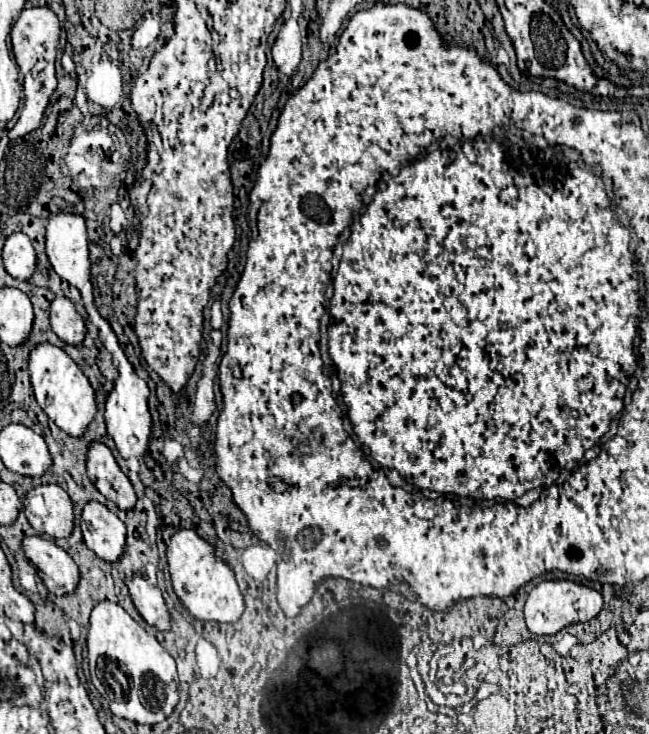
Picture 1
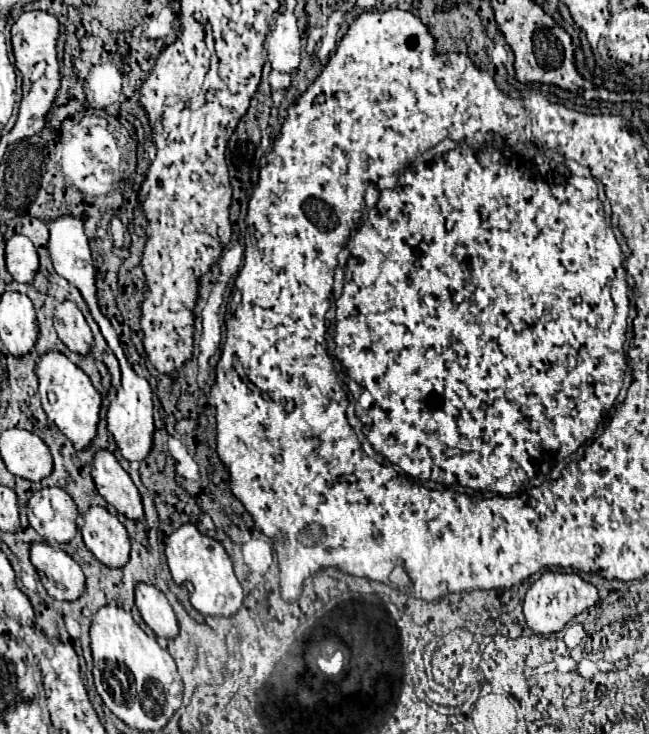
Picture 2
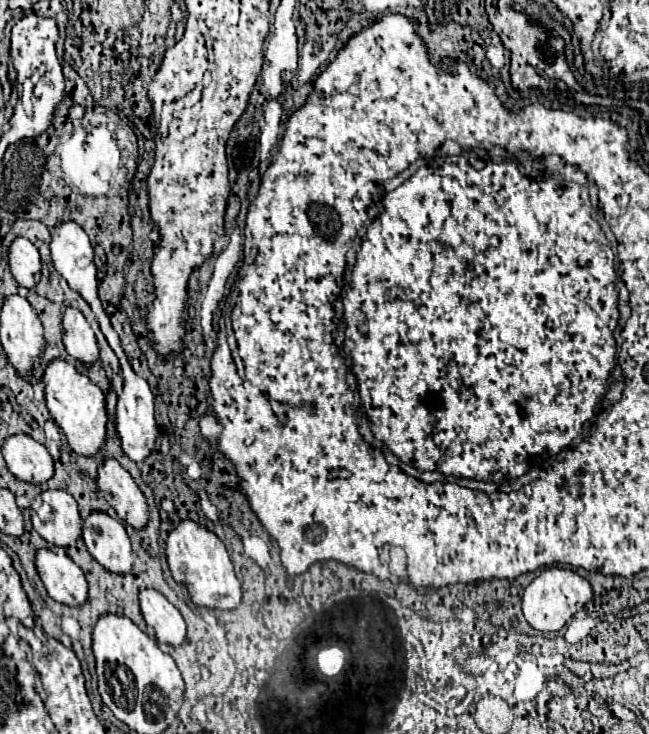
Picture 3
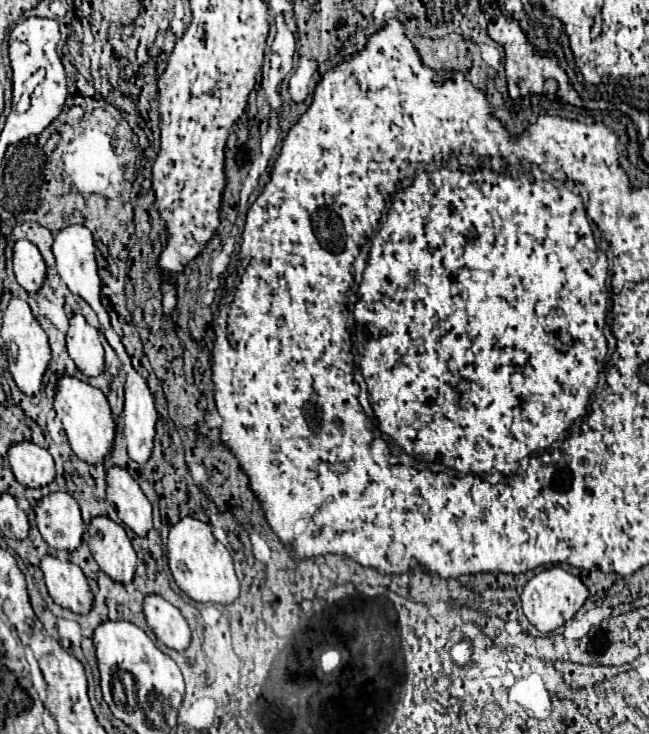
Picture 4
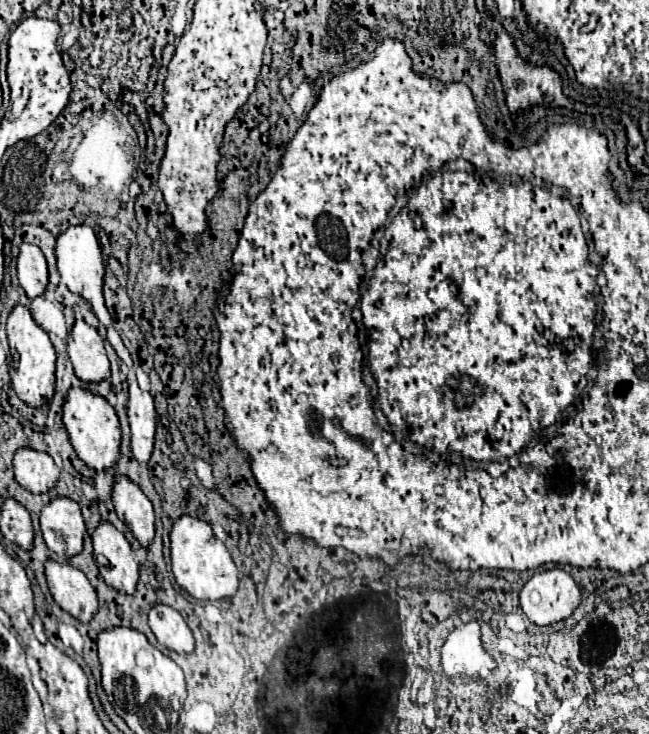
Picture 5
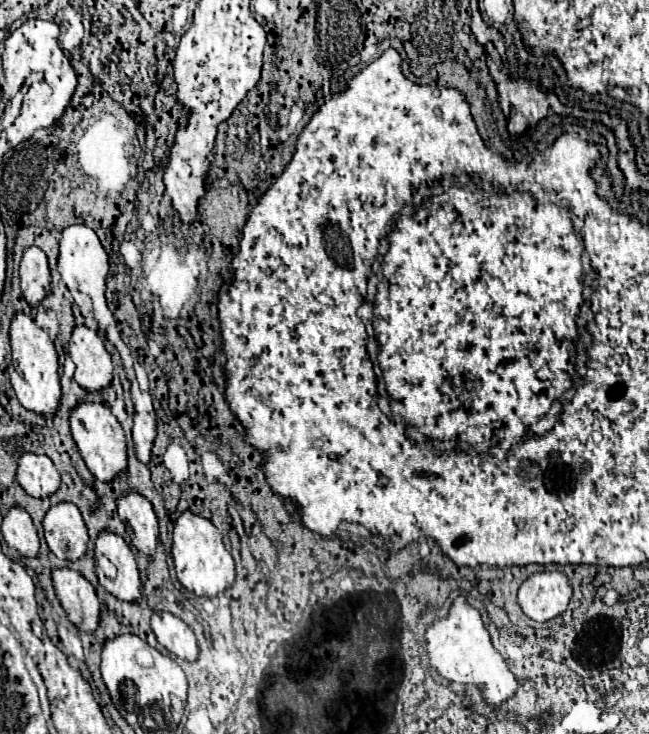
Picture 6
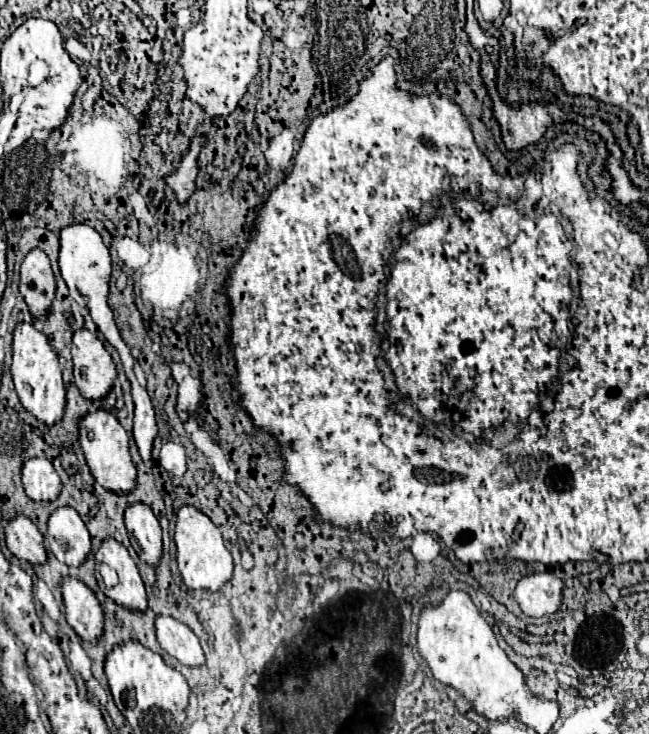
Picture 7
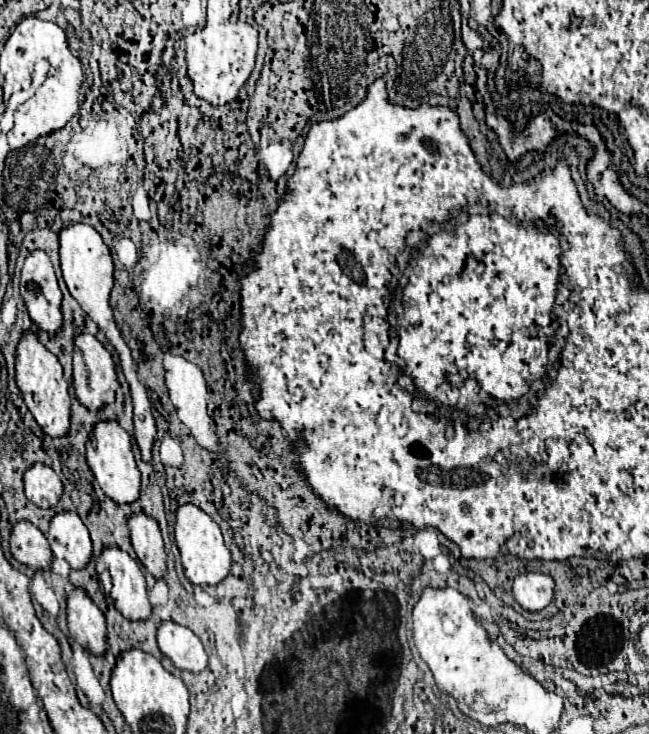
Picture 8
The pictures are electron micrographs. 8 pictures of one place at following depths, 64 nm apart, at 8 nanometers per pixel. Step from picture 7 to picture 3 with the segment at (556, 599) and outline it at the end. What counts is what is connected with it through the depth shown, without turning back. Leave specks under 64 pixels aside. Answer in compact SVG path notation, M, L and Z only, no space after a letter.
M546 568L542 570L524 590L522 594L522 612L528 620L528 624L538 632L558 632L578 610L584 608L588 600L593 599L593 590L588 582L582 582L582 578L566 568Z

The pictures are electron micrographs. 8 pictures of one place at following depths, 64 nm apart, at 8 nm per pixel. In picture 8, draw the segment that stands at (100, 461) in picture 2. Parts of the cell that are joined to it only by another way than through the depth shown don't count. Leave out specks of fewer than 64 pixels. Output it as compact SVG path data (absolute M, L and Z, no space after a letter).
M134 514L130 518L130 532L132 532L132 546L138 560L146 566L146 570L156 578L164 580L166 576L166 548L162 542L160 528L156 520L148 518L146 514Z

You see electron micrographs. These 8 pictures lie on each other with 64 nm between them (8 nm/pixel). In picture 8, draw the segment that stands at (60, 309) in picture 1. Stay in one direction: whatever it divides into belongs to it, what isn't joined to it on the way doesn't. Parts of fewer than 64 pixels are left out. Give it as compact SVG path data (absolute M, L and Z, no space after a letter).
M78 334L74 340L74 378L72 386L76 398L88 410L102 410L104 406L114 402L114 394L118 388L116 380L116 366L110 352L92 336L92 334Z

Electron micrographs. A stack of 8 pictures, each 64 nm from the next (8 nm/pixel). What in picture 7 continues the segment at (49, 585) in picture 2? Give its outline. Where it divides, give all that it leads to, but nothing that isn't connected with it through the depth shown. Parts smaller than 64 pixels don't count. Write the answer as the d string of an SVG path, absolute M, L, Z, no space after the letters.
M66 576L62 580L62 594L66 606L66 622L84 642L96 644L102 636L104 612L100 602L94 598L94 592L76 578Z

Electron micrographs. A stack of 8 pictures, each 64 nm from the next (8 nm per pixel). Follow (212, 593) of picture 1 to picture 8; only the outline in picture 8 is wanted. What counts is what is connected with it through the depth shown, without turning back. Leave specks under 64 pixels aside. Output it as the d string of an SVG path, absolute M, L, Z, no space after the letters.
M194 504L180 506L176 510L174 532L176 532L178 550L180 550L180 556L182 556L184 574L192 584L196 584L196 586L216 586L218 582L222 582L228 576L228 572L230 572L230 552L224 546L222 532L220 532L218 524L204 510L200 510Z

